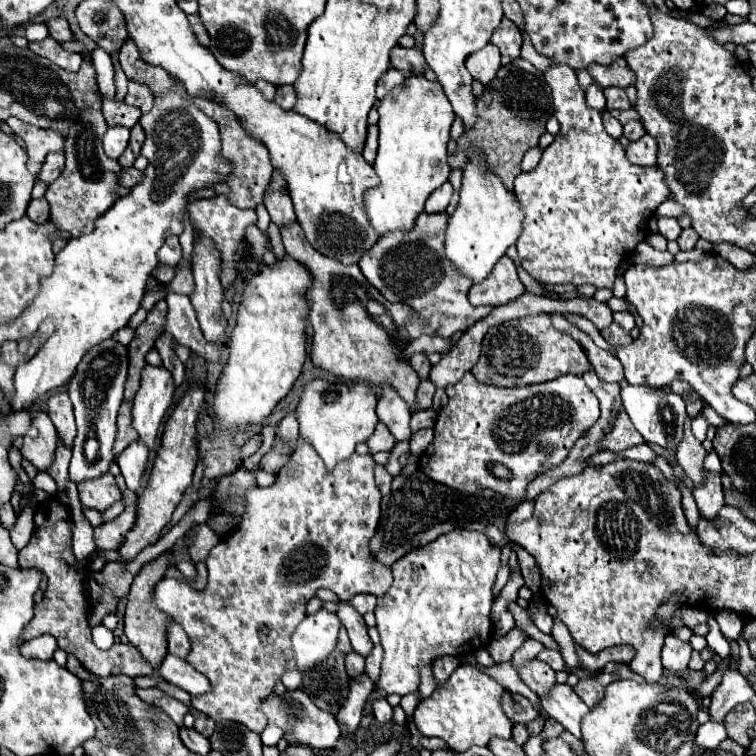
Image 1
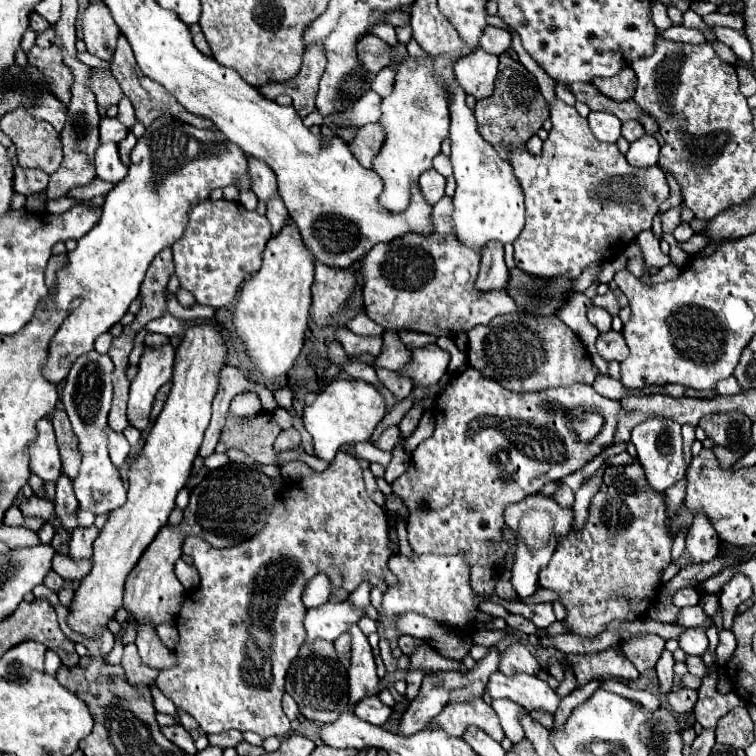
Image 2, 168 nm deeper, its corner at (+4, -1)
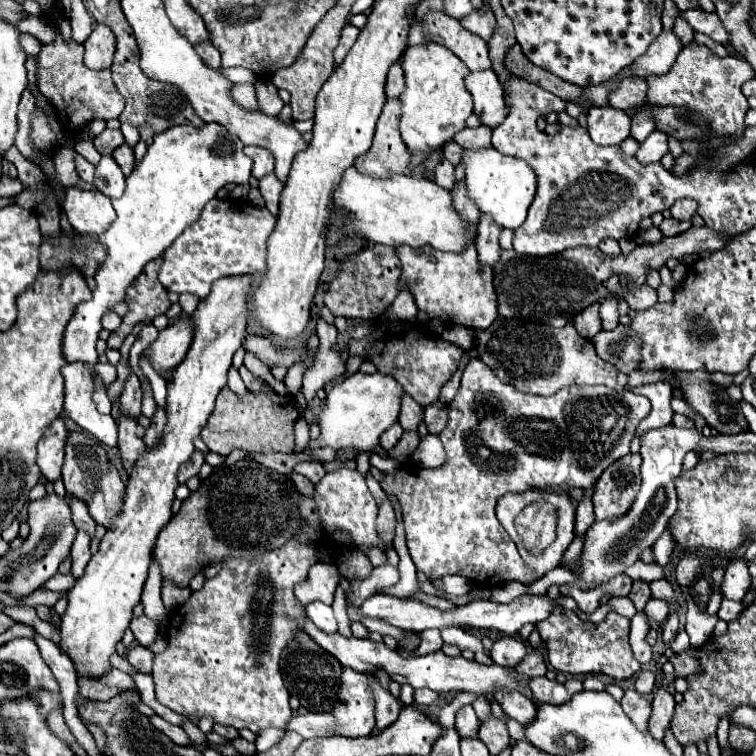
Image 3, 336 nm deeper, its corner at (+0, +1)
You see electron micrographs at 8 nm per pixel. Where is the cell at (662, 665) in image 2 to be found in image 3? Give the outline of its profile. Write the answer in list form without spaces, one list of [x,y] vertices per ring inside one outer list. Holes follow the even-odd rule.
[[[663,686],[655,692],[655,700],[653,700],[653,712],[649,718],[649,732],[655,740],[663,742],[665,740],[665,732],[669,728],[669,722],[673,718],[673,710],[675,710],[675,700],[671,696],[671,692],[667,692]]]

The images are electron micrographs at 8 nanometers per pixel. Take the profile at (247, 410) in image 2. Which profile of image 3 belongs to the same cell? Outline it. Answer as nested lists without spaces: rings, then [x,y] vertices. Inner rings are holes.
[[[233,368],[231,372],[229,372],[229,376],[227,376],[229,380],[227,380],[227,386],[235,392],[235,394],[245,394],[247,392],[247,388],[245,388],[245,384],[243,384],[243,380],[241,380],[241,376],[239,376],[239,372]]]

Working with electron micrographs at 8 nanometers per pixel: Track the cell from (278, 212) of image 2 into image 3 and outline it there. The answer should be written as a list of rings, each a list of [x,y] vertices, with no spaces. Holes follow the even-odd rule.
[[[269,174],[269,176],[263,176],[259,180],[259,192],[265,200],[265,206],[267,210],[277,216],[279,212],[279,196],[281,196],[281,190],[283,190],[283,184],[277,180],[275,174]]]

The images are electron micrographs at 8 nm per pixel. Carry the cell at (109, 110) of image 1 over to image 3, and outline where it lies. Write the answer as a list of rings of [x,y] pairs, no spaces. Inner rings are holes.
[[[103,130],[97,138],[93,138],[93,144],[99,154],[111,154],[115,148],[125,144],[125,138],[121,130]]]

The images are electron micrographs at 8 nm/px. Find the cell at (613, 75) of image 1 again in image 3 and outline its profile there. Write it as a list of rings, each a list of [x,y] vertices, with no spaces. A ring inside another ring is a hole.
[[[625,78],[609,96],[609,104],[619,110],[639,108],[647,100],[647,82],[643,78]]]

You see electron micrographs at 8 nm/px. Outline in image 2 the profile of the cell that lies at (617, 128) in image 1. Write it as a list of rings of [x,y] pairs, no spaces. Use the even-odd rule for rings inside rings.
[[[591,112],[587,120],[593,134],[601,142],[617,142],[617,138],[621,136],[621,120],[617,116],[611,116],[609,112]]]

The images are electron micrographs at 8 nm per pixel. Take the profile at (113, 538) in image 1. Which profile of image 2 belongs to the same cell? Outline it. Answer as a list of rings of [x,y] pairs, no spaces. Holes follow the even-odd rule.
[[[89,526],[89,528],[75,528],[71,532],[71,544],[69,544],[69,556],[73,560],[81,560],[81,558],[91,558],[93,552],[93,542],[99,536],[99,528],[97,526]]]

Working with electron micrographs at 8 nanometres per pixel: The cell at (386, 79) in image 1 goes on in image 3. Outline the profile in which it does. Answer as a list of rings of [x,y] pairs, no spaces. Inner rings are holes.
[[[393,64],[389,68],[385,92],[387,92],[389,98],[397,98],[403,90],[405,90],[405,74],[403,74],[403,68],[401,68],[401,64]]]

